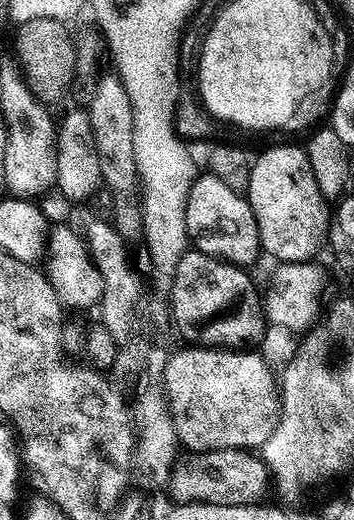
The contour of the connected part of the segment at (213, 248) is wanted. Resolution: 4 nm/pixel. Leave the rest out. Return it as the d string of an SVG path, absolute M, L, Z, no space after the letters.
M206 171L195 176L186 200L186 235L193 248L201 253L229 261L231 265L250 267L260 257L258 224L249 200L243 194L232 191L225 183L220 183L216 175Z

